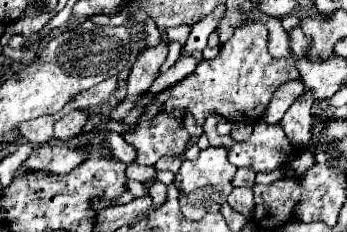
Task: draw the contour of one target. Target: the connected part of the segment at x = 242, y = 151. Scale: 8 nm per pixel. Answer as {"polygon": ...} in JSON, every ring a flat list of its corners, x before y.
{"polygon":[[257,122,253,134,245,142,237,142,229,148,229,162,235,166,253,168,255,172,271,172,287,166,297,156,297,150,287,140,279,124]]}

